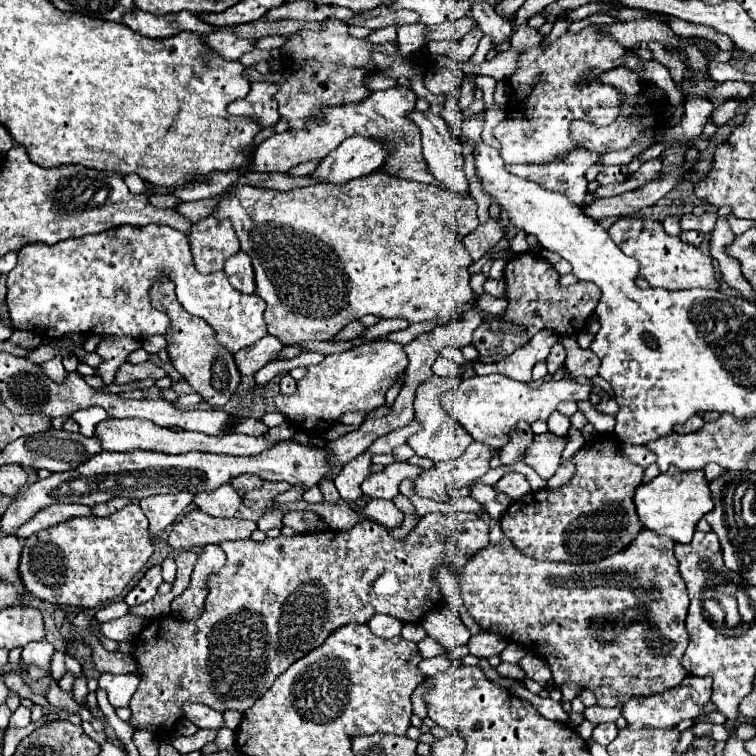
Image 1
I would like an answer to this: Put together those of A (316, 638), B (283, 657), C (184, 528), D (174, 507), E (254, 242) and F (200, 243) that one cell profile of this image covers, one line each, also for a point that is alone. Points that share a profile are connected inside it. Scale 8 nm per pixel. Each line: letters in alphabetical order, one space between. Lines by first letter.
A B
C
D
E
F

